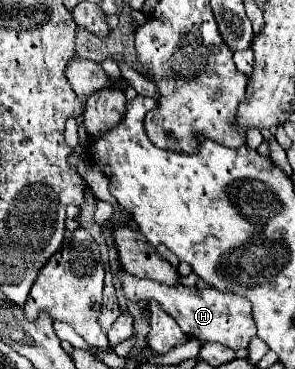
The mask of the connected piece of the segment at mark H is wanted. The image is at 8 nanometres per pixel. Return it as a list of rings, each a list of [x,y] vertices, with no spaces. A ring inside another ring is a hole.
[[[121,271],[119,273],[121,283],[123,283],[123,293],[125,297],[129,297],[131,301],[159,301],[163,305],[163,309],[179,323],[179,327],[183,327],[183,333],[187,333],[189,337],[201,339],[201,341],[215,341],[215,343],[223,343],[231,349],[247,349],[249,341],[255,337],[255,321],[253,321],[253,313],[251,313],[251,301],[243,299],[241,295],[231,295],[231,293],[221,293],[215,291],[213,287],[207,289],[197,289],[197,287],[185,287],[185,285],[163,285],[151,279],[139,279],[131,273]]]

